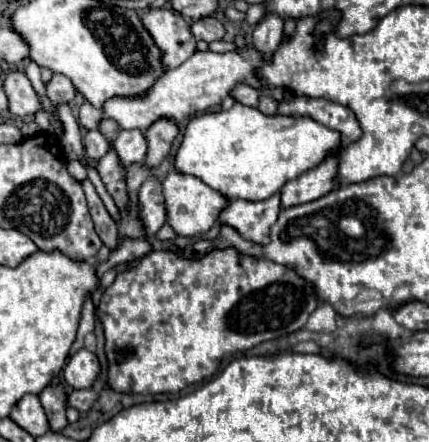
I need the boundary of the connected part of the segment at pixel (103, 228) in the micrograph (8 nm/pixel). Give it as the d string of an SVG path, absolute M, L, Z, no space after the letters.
M86 178L82 182L82 188L86 192L86 198L88 198L88 206L90 206L90 216L96 224L96 232L100 236L100 240L108 246L108 248L114 248L116 246L116 238L118 238L118 232L116 232L116 222L112 220L112 216L108 214L108 210L104 208L100 196L96 194L92 182Z

